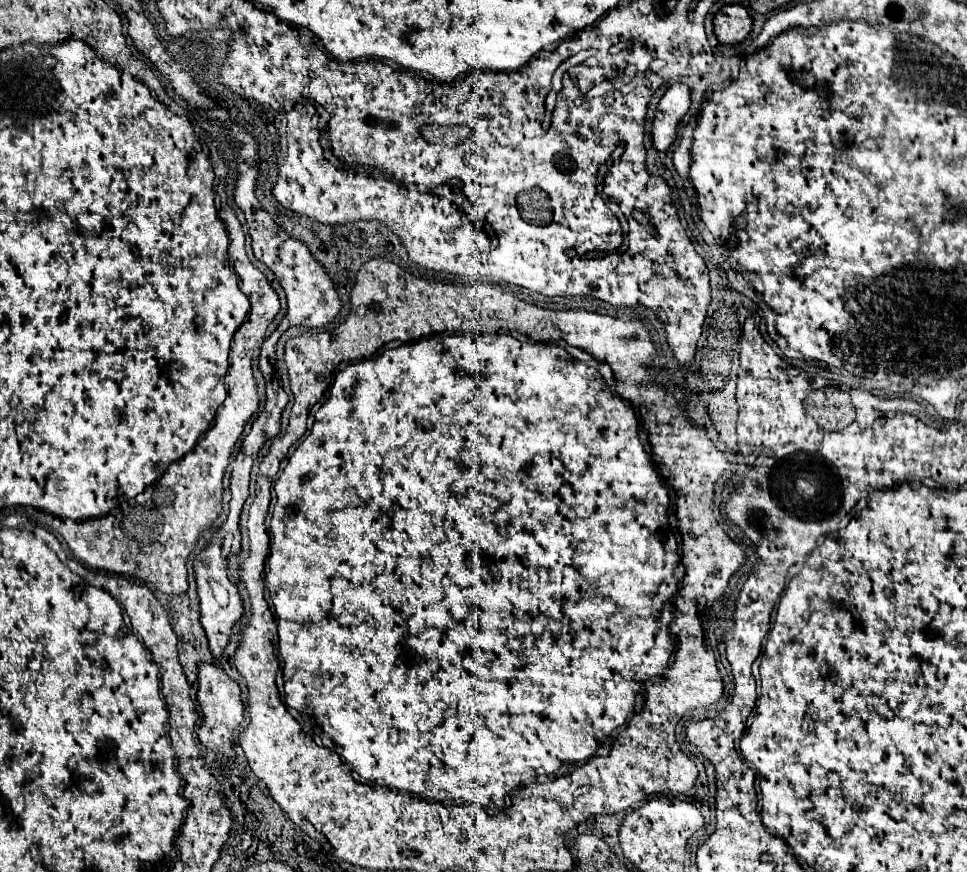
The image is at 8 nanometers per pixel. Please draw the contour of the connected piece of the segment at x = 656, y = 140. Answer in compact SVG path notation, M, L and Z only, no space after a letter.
M672 84L666 94L658 102L658 110L652 120L652 146L660 152L668 150L668 146L676 138L676 126L680 118L690 108L690 90L686 84Z

